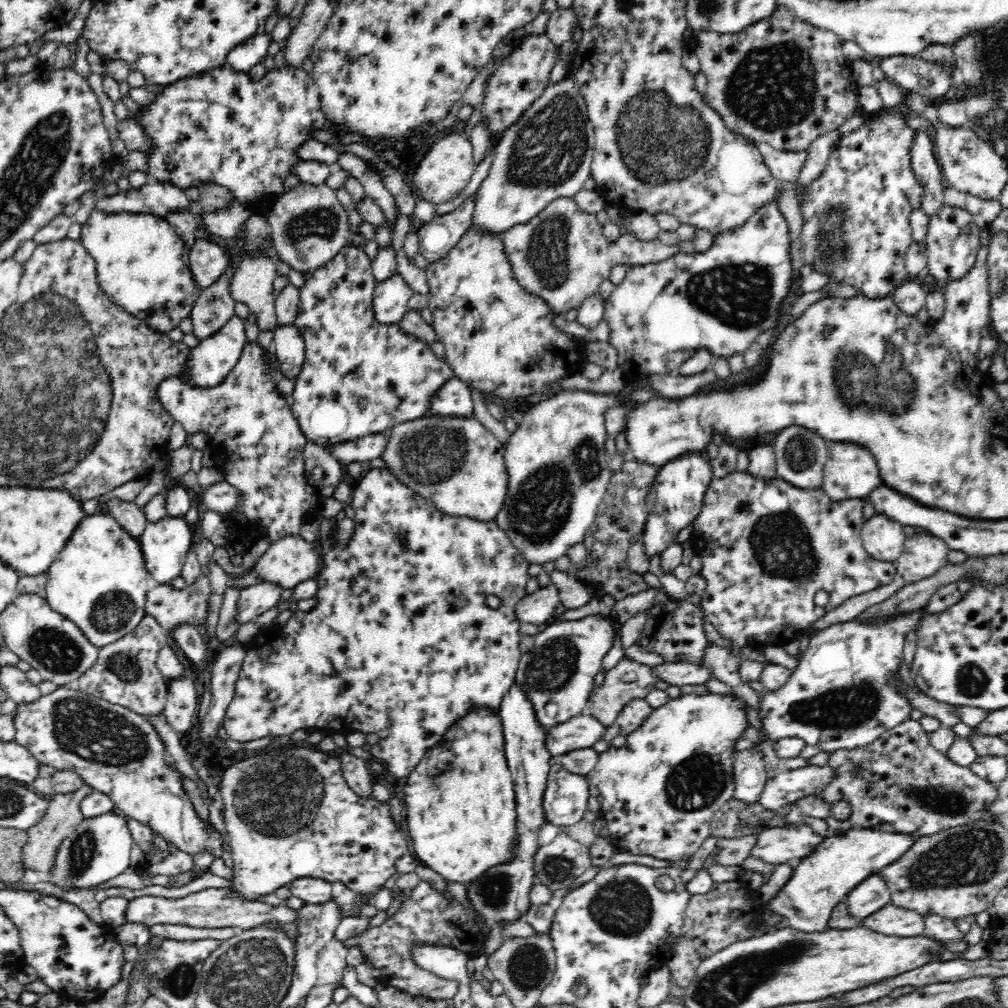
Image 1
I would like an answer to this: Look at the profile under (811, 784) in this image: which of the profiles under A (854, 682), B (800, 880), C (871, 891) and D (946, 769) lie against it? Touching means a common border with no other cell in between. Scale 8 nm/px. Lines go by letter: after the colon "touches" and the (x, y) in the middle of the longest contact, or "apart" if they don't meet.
A: touches (761, 791)
B: apart
C: apart
D: touches (829, 780)

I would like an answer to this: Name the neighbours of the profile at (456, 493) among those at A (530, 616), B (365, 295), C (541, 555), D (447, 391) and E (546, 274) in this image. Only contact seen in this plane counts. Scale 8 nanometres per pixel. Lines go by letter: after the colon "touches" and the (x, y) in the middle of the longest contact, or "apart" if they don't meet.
A: apart
B: touches (407, 420)
C: touches (507, 483)
D: touches (449, 415)
E: apart

